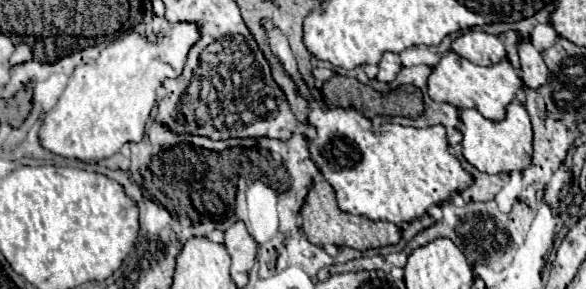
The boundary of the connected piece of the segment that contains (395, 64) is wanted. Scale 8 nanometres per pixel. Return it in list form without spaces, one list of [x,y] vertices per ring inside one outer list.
[[[386,52],[382,56],[382,62],[378,64],[378,68],[380,68],[380,72],[378,72],[376,80],[380,80],[380,82],[392,82],[398,76],[398,72],[402,70],[400,56],[392,54],[392,52]]]

